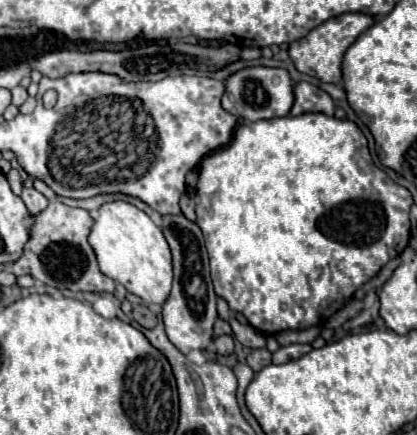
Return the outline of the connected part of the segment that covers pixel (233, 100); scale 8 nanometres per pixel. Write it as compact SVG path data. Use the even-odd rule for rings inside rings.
M250 67L234 73L226 81L226 93L222 97L222 107L246 121L260 121L260 119L274 119L286 117L294 103L294 87L286 69L272 69L272 67Z

